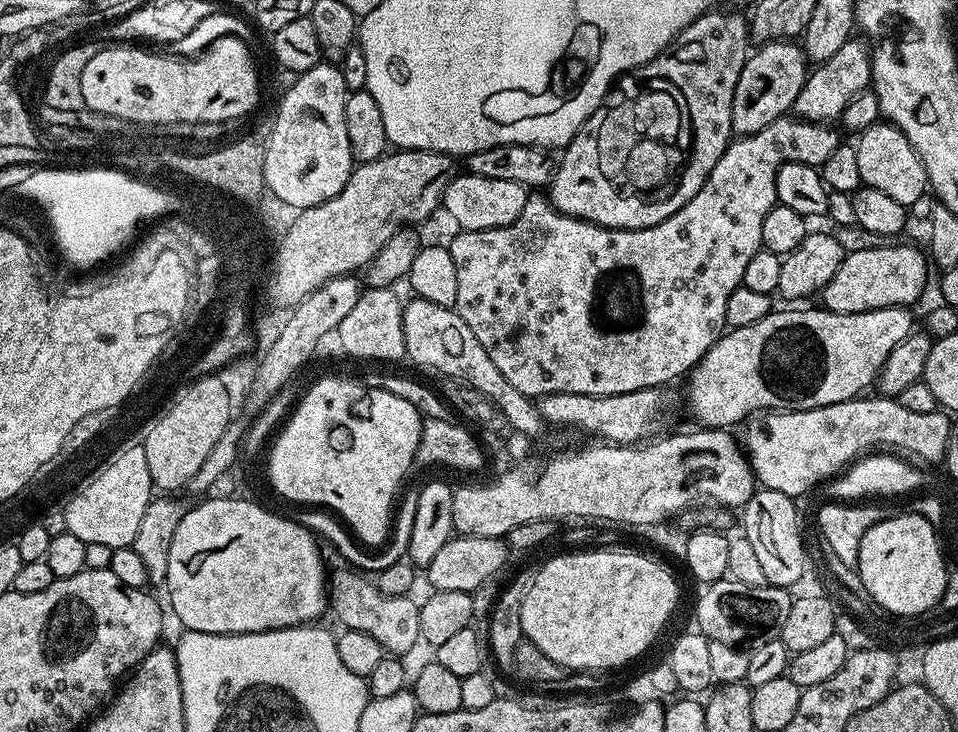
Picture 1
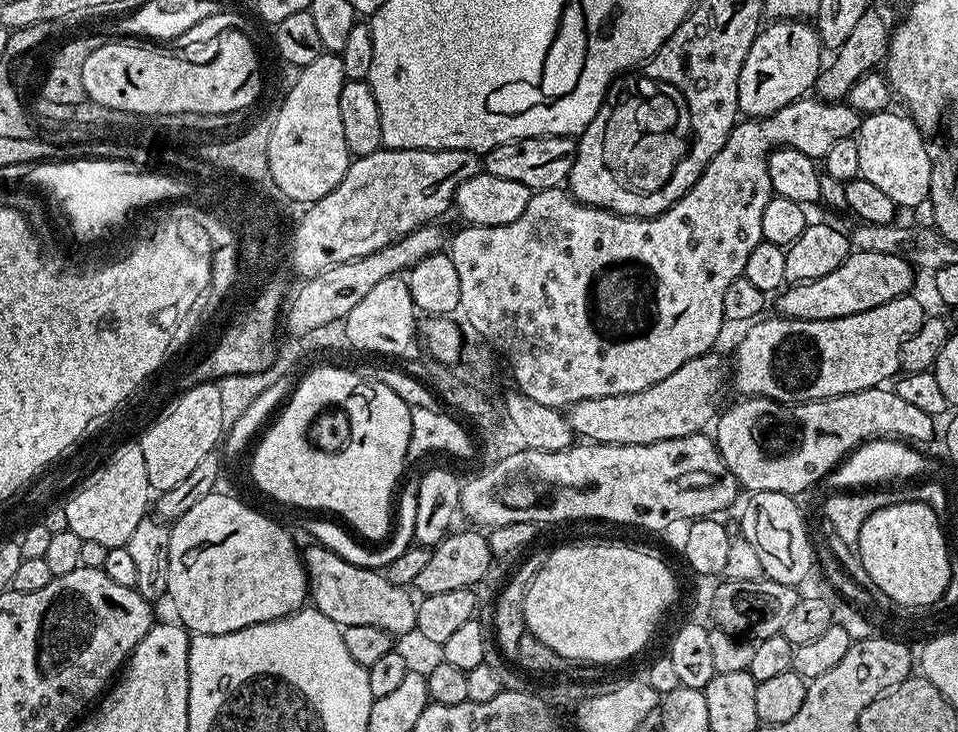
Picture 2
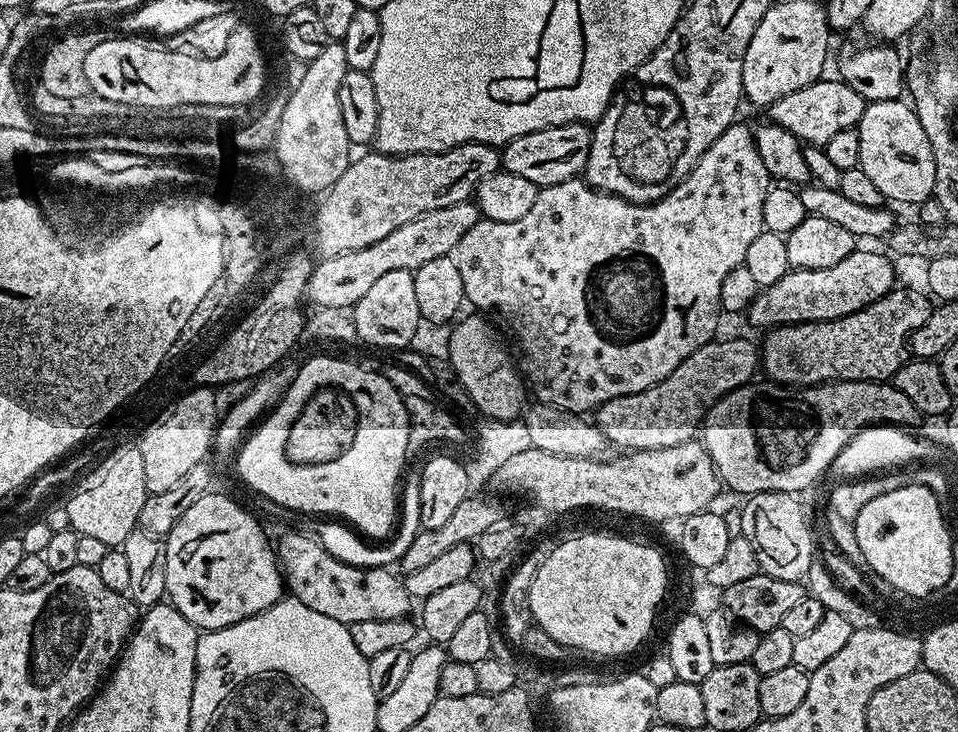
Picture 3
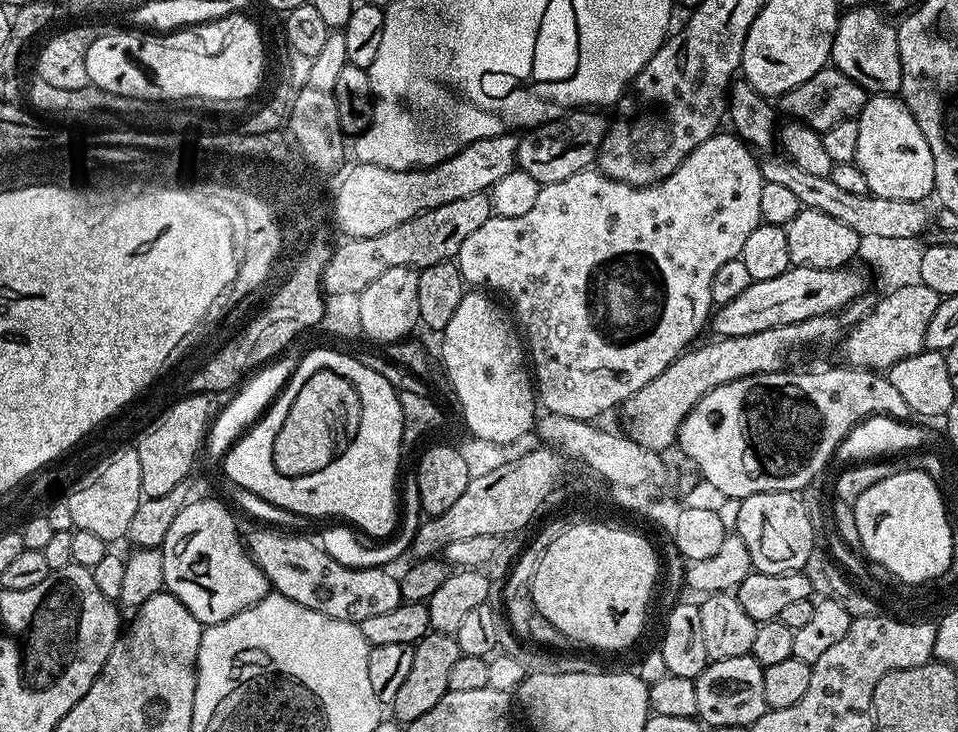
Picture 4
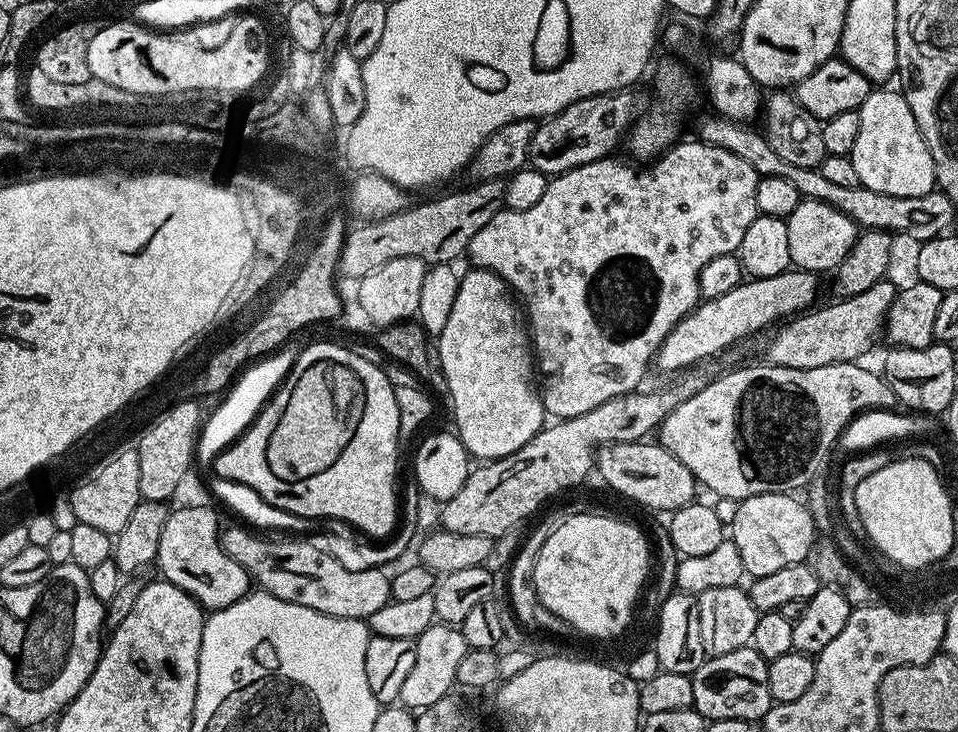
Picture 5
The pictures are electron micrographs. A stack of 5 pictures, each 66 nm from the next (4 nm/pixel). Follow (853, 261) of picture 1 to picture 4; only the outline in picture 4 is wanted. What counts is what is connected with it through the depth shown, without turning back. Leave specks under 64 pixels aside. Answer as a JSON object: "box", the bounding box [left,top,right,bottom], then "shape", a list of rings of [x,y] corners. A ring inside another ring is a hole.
{"box":[714,266,869,337],"shape":[[[789,266],[778,278],[754,280],[734,302],[719,305],[714,312],[717,337],[762,334],[762,330],[774,330],[790,326],[794,322],[806,322],[806,318],[818,318],[843,313],[848,305],[859,300],[869,291],[868,280],[856,269],[845,266],[834,270],[814,270]]]}

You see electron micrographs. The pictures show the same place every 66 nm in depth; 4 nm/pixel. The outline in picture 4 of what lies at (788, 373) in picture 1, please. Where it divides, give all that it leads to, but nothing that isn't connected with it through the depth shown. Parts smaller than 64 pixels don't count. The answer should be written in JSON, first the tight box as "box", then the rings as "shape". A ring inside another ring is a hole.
{"box":[843,283,942,370],"shape":[[[922,283],[888,290],[883,295],[881,300],[873,303],[870,312],[847,329],[843,337],[844,356],[848,359],[845,361],[851,367],[887,370],[902,358],[925,351],[926,326],[930,326],[930,318],[934,318],[942,297]]]}

